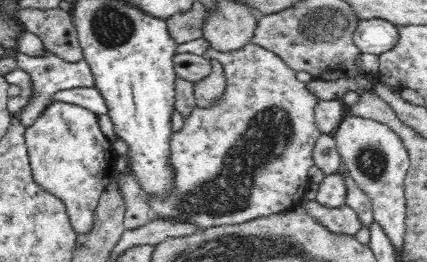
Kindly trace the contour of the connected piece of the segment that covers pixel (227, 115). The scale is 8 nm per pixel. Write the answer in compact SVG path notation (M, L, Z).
M254 42L249 43L241 50L237 50L237 52L219 52L211 47L205 54L207 58L218 60L222 64L225 78L227 79L227 92L225 92L225 96L221 100L217 100L216 104L213 104L213 108L195 108L191 112L191 116L184 119L182 131L173 132L169 159L171 159L176 172L175 190L173 190L173 196L169 196L167 200L147 198L153 218L177 217L193 223L199 223L203 228L211 228L219 225L230 225L231 223L244 223L248 220L274 215L300 204L304 192L308 189L311 181L309 171L313 166L316 166L313 160L313 150L315 150L315 144L317 144L322 132L317 127L317 123L315 123L314 107L317 106L320 100L305 88L303 82L297 80L295 77L296 72L289 68L279 56Z

